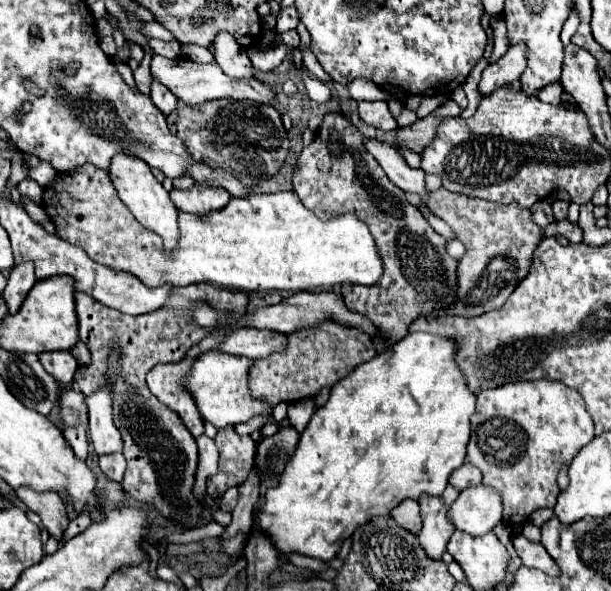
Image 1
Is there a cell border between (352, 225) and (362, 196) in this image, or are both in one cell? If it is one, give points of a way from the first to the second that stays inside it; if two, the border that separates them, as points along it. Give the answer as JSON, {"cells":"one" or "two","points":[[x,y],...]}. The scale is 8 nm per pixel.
{"cells":"two","points":[[315,213],[321,219],[327,220],[333,215],[342,215],[349,211],[356,211],[357,217],[367,224],[369,231],[373,234],[380,254]]}

